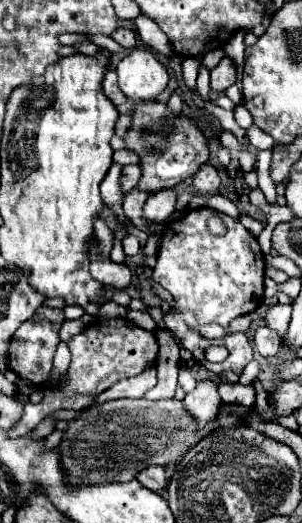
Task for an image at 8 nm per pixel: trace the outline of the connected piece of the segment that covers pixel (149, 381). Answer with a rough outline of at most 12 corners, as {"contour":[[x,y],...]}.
{"contour":[[154,365],[138,377],[122,379],[100,393],[94,405],[138,399],[156,385]]}

